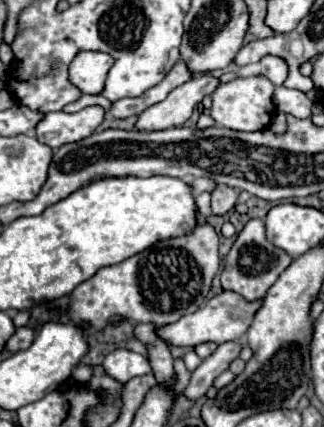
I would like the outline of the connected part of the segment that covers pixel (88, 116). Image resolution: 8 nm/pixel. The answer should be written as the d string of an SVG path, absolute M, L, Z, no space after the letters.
M88 106L80 112L48 112L36 126L36 138L58 150L62 144L88 138L104 120L106 110L102 106Z

